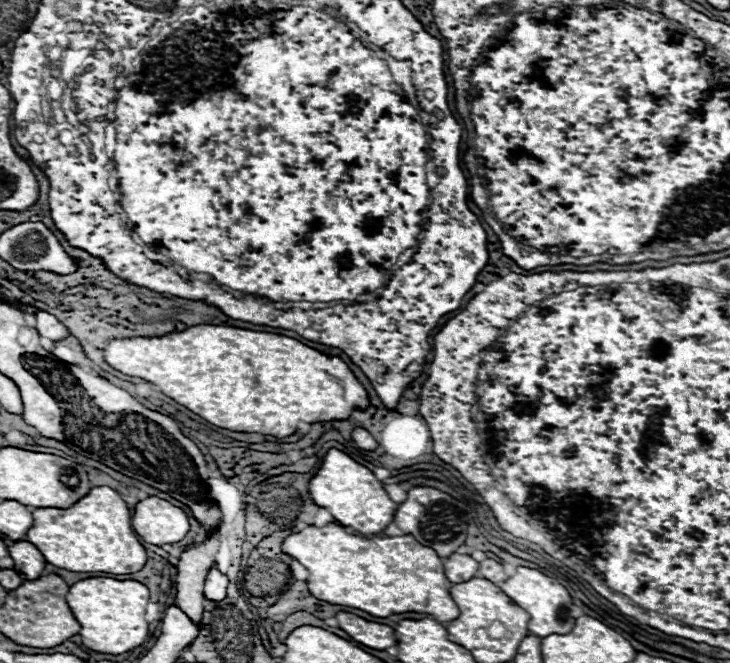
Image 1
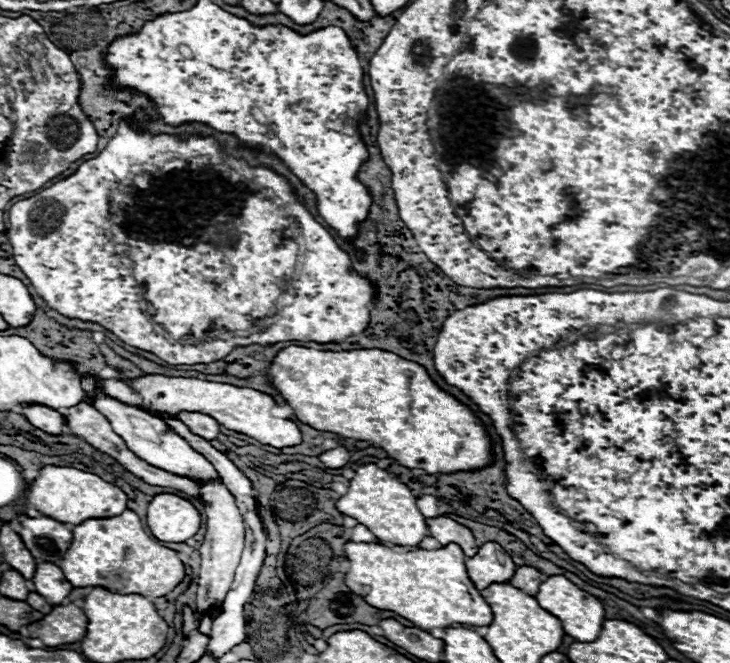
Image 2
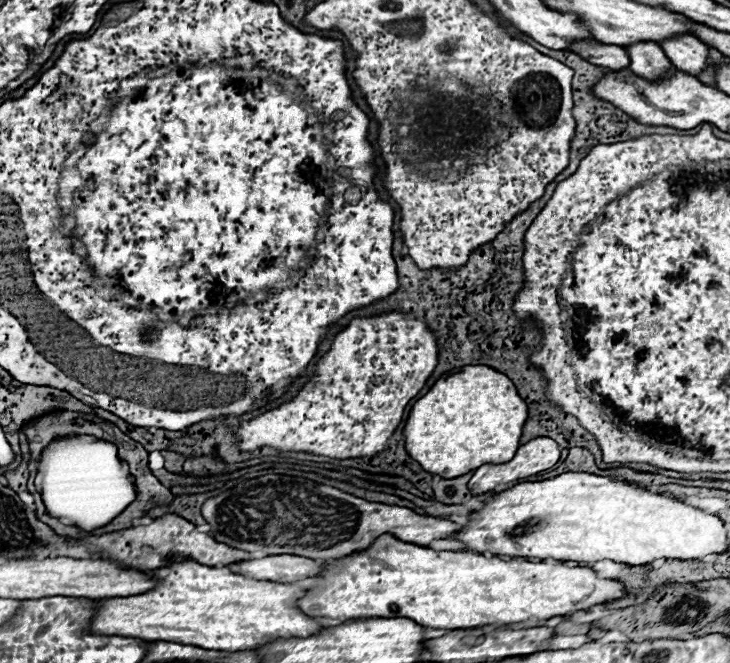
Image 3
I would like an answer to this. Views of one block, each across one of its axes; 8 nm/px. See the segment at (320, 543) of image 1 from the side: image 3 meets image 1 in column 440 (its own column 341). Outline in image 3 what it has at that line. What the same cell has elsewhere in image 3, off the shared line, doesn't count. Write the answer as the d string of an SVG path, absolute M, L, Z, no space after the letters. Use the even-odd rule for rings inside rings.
M392 536L378 538L368 550L350 554L326 566L326 572L316 578L318 584L298 602L298 608L312 618L410 618L424 628L480 628L486 624L510 626L530 618L550 620L552 616L568 616L580 610L590 610L598 604L620 600L628 594L626 586L618 580L596 576L592 568L564 566L562 562L528 562L524 558L502 560L500 556L484 556L476 552L450 552L432 550L420 544L396 542Z

